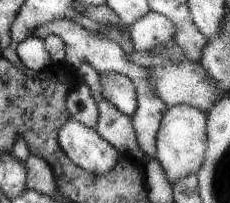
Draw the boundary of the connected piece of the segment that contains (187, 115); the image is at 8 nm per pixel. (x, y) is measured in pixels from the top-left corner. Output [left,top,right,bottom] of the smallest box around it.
[156,104,207,184]

